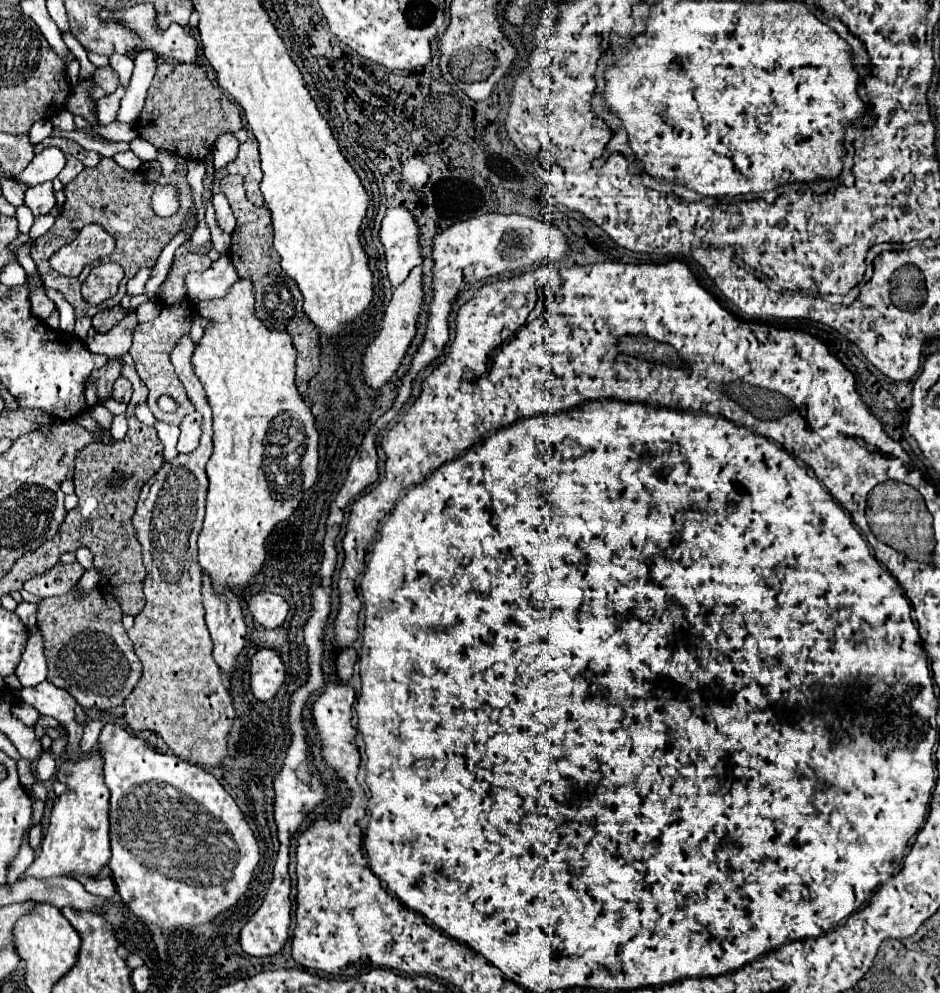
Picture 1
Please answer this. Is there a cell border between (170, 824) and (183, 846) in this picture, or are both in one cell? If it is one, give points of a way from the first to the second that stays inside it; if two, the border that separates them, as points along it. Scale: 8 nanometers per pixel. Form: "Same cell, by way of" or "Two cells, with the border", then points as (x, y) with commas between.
Same cell, by way of (186, 844)

